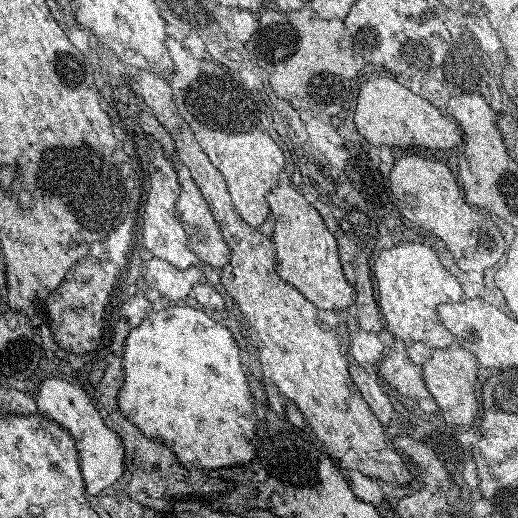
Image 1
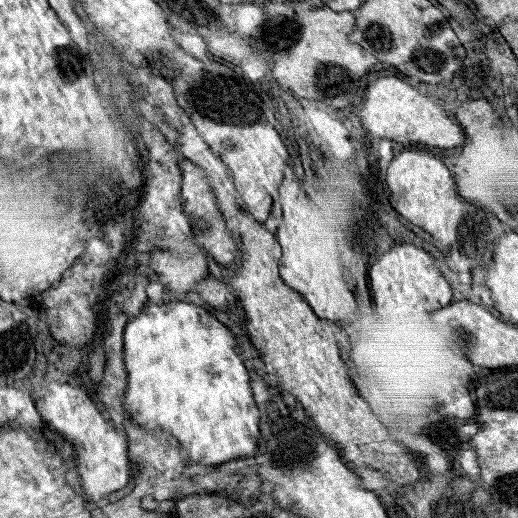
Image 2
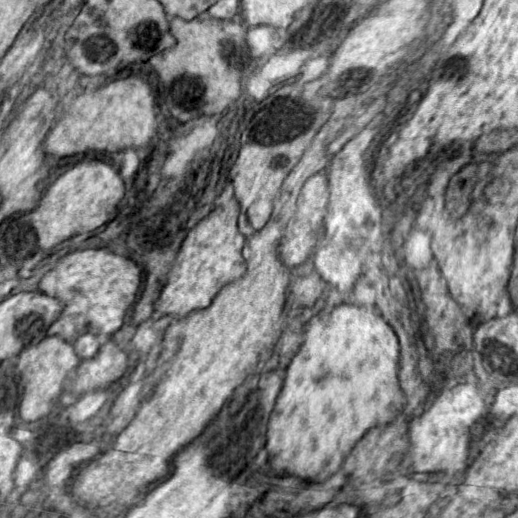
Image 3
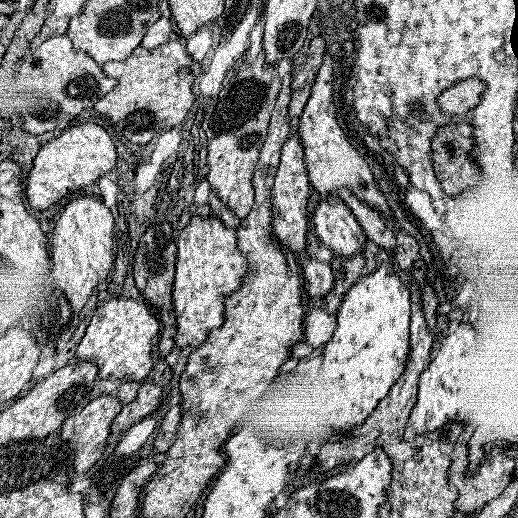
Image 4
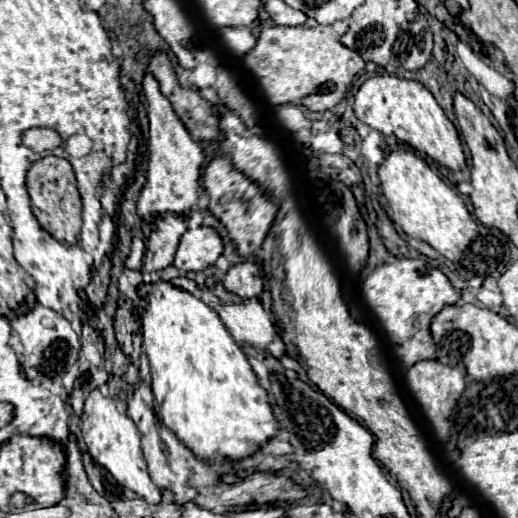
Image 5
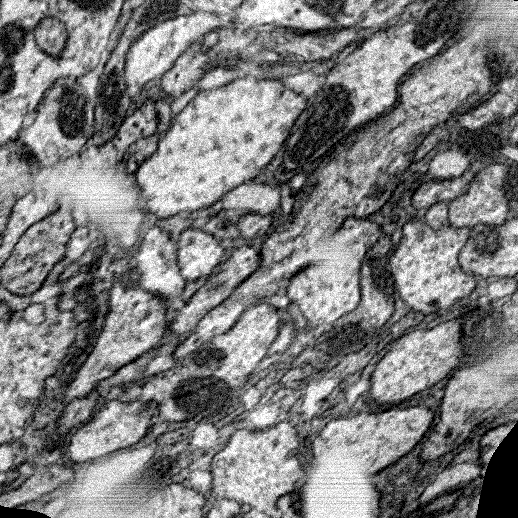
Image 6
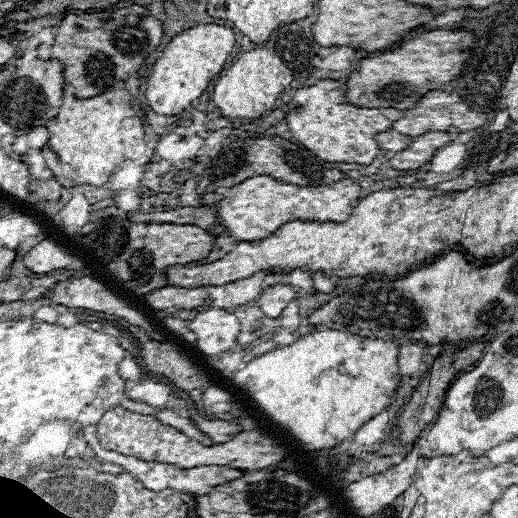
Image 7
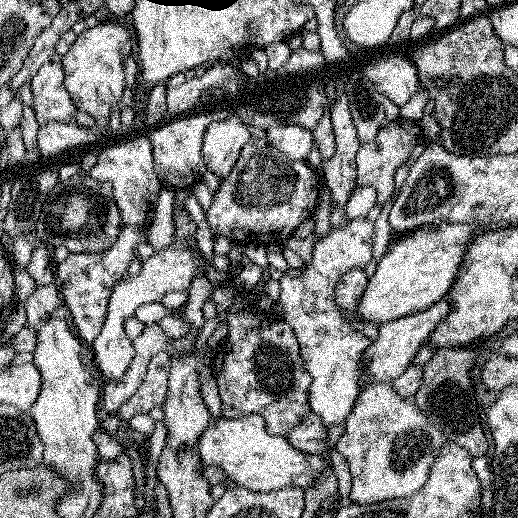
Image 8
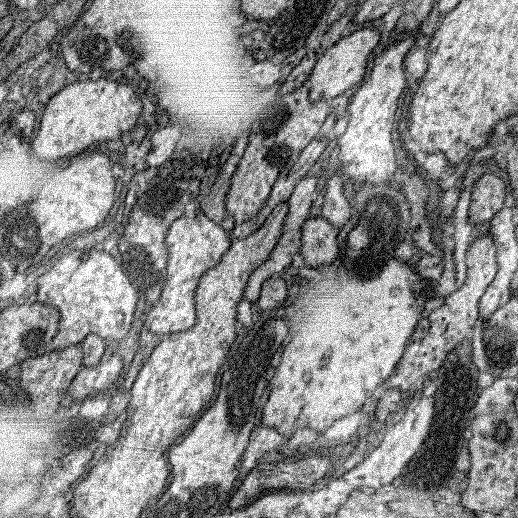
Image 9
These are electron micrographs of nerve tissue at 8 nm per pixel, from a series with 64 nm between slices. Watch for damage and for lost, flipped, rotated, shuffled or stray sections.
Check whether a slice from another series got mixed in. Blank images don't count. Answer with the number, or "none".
8

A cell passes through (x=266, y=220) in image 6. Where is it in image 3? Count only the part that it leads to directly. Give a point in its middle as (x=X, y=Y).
(x=305, y=292)

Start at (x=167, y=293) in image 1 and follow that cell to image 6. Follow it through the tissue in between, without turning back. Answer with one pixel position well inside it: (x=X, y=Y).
(x=200, y=254)

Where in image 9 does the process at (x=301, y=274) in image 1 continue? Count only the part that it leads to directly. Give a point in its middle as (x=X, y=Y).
(x=194, y=245)

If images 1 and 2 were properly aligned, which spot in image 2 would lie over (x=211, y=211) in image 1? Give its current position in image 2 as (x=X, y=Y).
(x=213, y=201)

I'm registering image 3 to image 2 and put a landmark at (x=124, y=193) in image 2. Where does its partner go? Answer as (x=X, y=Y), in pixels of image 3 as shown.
(x=390, y=188)

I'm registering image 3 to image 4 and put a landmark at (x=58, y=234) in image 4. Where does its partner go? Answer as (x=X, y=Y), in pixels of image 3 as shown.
(x=54, y=185)

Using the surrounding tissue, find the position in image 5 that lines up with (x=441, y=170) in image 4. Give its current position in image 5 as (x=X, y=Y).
(x=75, y=199)

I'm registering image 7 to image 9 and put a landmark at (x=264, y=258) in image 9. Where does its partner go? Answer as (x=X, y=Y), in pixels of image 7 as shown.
(x=246, y=274)

